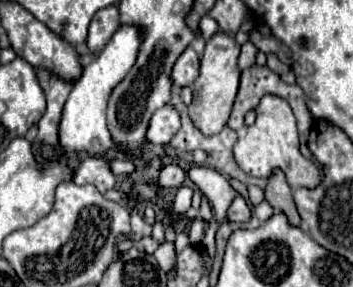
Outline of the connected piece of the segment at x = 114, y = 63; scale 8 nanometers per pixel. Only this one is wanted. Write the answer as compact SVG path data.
M121 25L111 37L111 41L107 43L107 47L99 53L99 57L83 69L81 77L73 85L73 91L69 93L69 99L63 107L63 117L59 123L59 143L65 153L87 151L89 155L103 155L107 149L113 147L113 141L107 129L107 119L105 119L107 97L111 95L111 89L129 73L131 65L135 63L139 45L141 45L139 29Z

